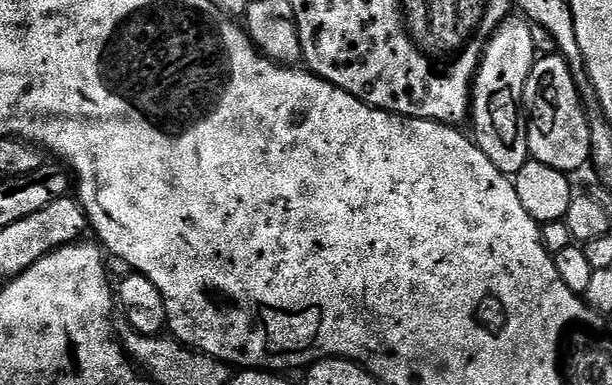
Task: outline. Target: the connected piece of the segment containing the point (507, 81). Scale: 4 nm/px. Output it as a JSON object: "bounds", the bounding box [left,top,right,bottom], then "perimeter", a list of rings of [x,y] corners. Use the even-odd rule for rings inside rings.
{"bounds":[472,16,536,176],"perimeter":[[[511,16],[499,26],[486,43],[472,87],[473,141],[478,143],[484,156],[496,164],[498,171],[507,176],[518,174],[520,168],[531,161],[526,135],[528,119],[524,113],[528,76],[536,61],[530,28],[531,23],[522,16]]]}

